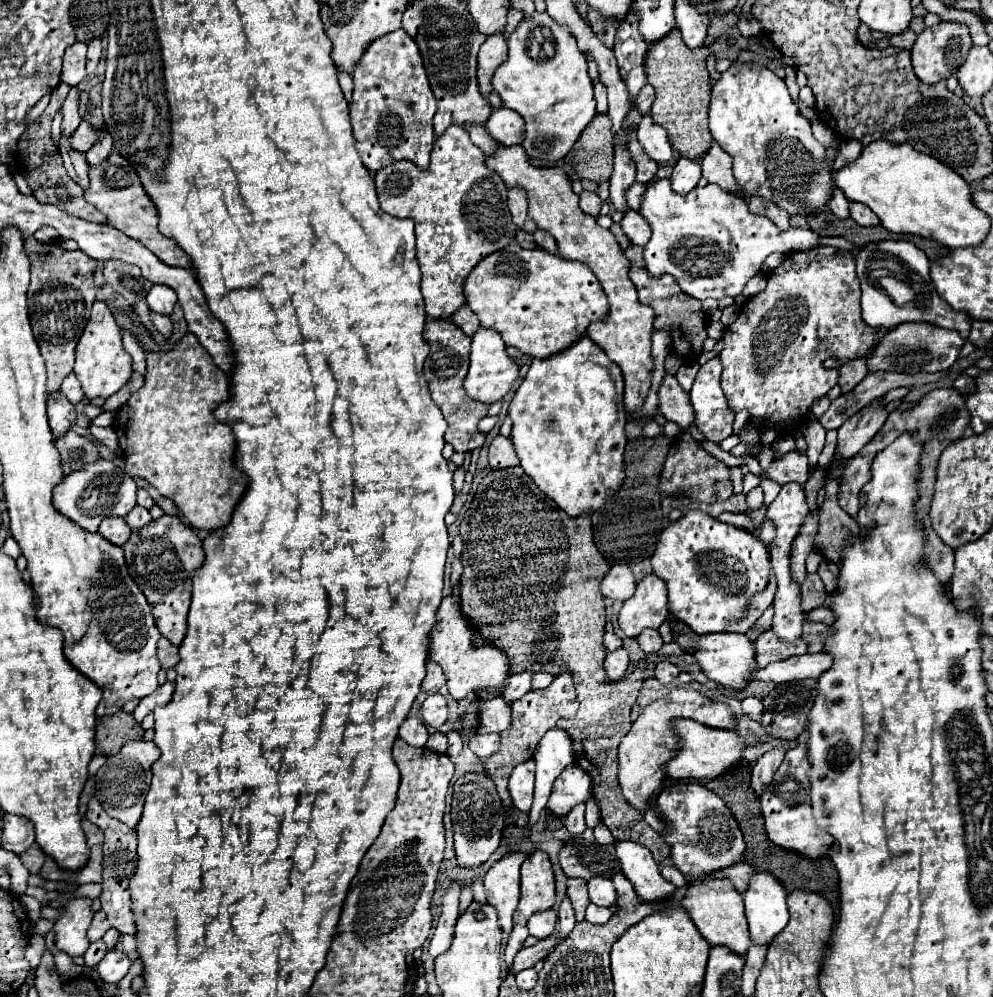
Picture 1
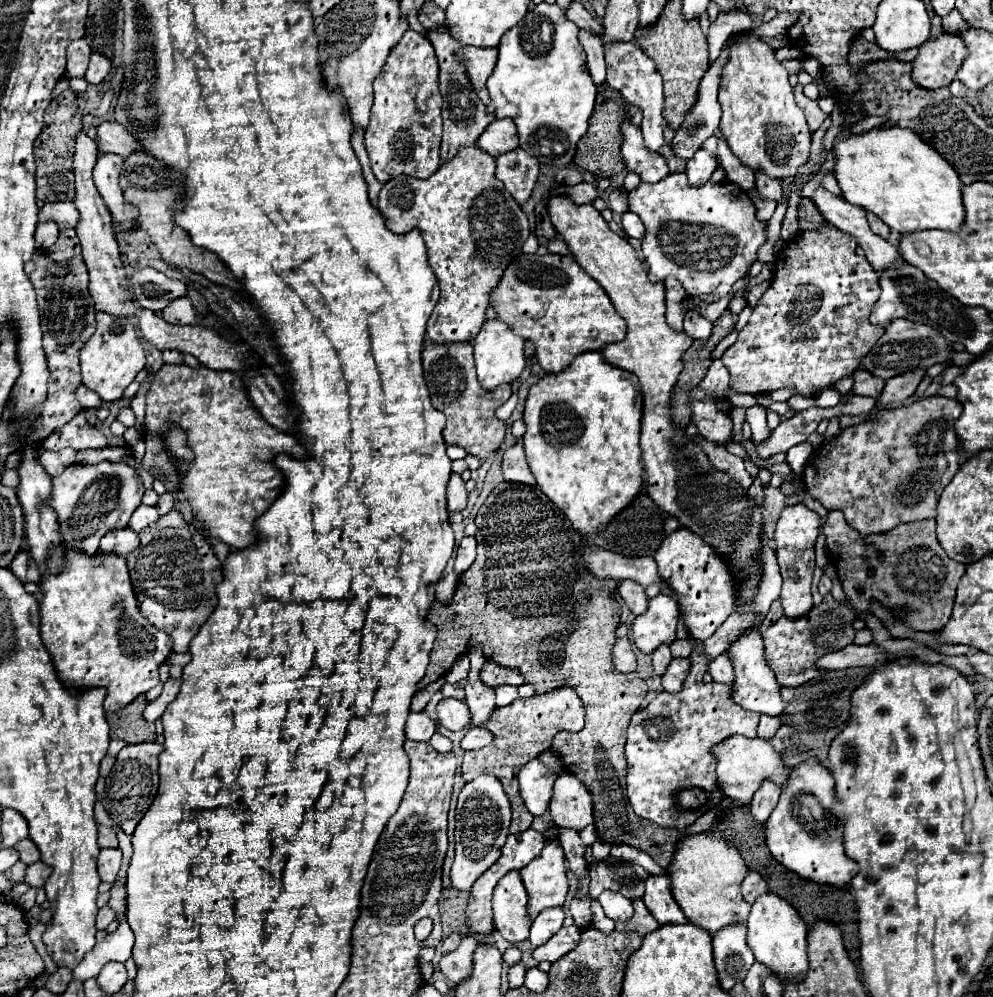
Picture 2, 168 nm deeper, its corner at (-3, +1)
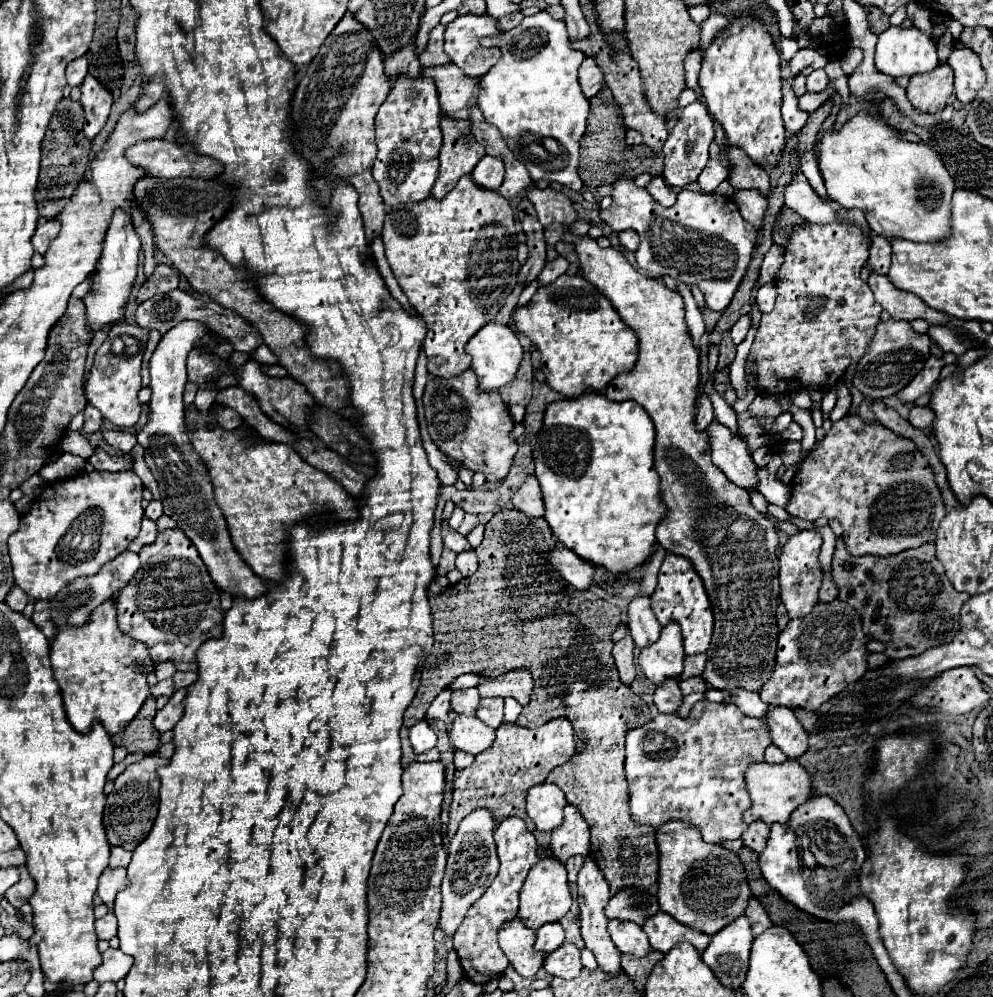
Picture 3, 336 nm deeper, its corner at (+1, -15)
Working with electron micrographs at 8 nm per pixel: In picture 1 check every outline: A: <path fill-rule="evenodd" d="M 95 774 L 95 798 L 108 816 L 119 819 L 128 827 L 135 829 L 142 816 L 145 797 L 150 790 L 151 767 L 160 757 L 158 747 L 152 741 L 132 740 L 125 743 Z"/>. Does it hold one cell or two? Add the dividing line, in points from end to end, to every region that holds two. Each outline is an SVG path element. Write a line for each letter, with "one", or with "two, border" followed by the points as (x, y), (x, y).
A: one

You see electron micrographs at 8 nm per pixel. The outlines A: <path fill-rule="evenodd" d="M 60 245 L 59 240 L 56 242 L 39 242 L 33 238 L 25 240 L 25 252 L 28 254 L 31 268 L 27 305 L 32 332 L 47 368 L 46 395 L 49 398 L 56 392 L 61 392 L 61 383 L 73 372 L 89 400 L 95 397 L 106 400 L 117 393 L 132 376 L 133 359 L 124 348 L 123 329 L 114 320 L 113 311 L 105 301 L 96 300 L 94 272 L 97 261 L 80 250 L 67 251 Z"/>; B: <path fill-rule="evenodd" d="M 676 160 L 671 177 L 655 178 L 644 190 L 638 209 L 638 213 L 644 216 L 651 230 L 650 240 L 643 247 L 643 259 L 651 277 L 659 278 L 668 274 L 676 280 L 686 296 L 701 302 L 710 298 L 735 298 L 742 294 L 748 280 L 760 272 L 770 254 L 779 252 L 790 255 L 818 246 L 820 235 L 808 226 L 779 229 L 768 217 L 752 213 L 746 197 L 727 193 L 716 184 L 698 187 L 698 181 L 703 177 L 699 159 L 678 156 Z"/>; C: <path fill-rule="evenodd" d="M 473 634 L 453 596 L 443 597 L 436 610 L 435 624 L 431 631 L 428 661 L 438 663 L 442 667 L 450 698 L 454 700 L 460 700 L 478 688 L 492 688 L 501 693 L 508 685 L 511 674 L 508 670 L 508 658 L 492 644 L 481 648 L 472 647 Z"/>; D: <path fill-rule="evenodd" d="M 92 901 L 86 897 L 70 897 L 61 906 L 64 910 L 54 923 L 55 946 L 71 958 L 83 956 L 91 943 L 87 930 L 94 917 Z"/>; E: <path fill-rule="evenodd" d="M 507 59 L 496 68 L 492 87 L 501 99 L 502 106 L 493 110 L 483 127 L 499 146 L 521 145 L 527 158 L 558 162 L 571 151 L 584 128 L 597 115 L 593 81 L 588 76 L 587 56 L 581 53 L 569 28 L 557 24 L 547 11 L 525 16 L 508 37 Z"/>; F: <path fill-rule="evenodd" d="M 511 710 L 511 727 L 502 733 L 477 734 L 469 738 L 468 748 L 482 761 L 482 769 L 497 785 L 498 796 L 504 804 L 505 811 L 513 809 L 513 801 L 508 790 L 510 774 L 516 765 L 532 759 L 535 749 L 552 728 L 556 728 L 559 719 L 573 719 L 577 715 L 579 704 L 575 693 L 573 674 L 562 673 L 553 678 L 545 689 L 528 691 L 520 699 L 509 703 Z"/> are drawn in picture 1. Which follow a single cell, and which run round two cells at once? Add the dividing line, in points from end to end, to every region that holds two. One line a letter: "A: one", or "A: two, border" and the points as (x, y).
A: two, border (96, 300), (92, 304), (88, 320), (76, 342), (73, 371)
B: two, border (669, 177), (670, 186), (680, 194), (685, 194), (697, 186)
C: one
D: one
E: two, border (501, 106), (515, 110), (523, 120), (524, 135), (521, 144)
F: two, border (499, 733), (499, 746), (490, 756), (486, 756), (481, 760)

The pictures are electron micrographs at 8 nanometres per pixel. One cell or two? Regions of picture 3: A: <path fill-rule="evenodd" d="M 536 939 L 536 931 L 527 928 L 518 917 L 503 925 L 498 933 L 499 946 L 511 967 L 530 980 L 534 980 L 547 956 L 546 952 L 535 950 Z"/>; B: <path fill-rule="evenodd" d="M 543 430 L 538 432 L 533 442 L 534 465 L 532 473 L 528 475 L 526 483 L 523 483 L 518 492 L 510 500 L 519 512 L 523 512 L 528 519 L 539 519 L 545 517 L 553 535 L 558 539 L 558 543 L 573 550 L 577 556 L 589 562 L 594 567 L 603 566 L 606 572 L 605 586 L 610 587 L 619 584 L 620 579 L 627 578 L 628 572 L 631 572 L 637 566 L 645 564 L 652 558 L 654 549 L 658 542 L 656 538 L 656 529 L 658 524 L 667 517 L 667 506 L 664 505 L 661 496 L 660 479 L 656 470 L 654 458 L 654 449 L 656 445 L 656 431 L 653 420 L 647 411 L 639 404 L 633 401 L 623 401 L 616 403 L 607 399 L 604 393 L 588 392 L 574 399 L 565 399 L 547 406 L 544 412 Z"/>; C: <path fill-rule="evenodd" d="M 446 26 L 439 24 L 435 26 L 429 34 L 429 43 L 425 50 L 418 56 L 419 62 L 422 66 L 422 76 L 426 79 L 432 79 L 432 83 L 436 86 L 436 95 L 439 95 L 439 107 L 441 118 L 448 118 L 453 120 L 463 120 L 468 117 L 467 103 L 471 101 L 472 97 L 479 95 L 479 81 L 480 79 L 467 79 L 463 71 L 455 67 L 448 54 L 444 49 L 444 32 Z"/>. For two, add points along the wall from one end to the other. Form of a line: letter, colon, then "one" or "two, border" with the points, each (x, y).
A: one
B: two, border (532, 472), (540, 487), (545, 516)
C: two, border (451, 63), (436, 65), (422, 68)

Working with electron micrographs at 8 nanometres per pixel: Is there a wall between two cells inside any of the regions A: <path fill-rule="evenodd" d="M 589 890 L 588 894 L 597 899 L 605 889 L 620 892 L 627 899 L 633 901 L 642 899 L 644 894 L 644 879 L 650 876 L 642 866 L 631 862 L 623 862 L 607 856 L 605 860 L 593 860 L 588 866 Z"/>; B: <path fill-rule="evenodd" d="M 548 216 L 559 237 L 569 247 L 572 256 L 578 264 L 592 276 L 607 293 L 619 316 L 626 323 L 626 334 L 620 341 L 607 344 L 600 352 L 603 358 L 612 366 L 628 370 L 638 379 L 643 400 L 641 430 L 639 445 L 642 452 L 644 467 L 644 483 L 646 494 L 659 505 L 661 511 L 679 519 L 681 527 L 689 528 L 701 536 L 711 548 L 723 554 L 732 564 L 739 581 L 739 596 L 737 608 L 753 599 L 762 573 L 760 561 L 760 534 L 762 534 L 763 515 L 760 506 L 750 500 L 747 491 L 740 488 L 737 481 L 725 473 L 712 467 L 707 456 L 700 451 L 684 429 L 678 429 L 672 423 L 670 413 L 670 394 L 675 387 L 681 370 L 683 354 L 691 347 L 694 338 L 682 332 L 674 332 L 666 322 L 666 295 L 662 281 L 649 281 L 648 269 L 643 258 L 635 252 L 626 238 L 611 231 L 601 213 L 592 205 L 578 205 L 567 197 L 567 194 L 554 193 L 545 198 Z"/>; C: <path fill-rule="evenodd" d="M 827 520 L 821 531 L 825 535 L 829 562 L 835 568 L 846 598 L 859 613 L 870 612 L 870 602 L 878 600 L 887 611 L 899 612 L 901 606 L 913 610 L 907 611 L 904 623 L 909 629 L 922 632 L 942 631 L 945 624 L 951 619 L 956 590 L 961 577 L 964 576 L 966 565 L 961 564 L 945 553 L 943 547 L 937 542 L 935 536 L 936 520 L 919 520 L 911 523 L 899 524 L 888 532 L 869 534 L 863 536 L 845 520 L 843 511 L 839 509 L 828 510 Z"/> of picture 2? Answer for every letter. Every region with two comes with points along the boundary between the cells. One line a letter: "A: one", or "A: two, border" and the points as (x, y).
A: one
B: one
C: one

